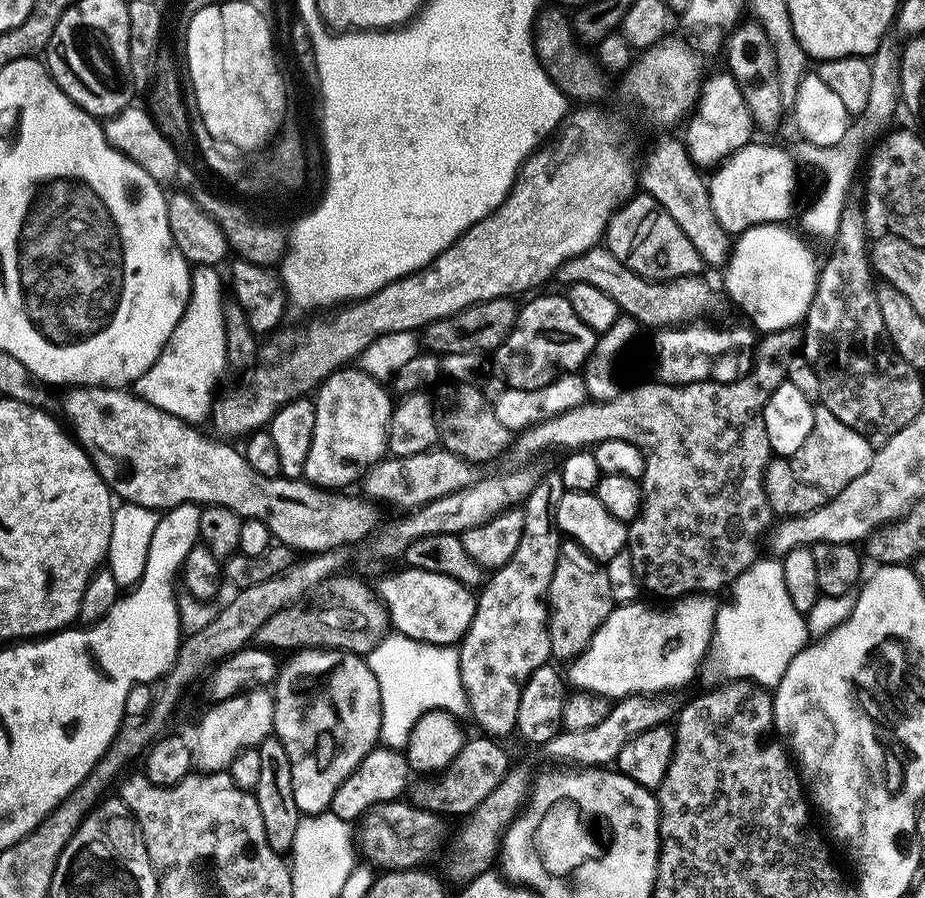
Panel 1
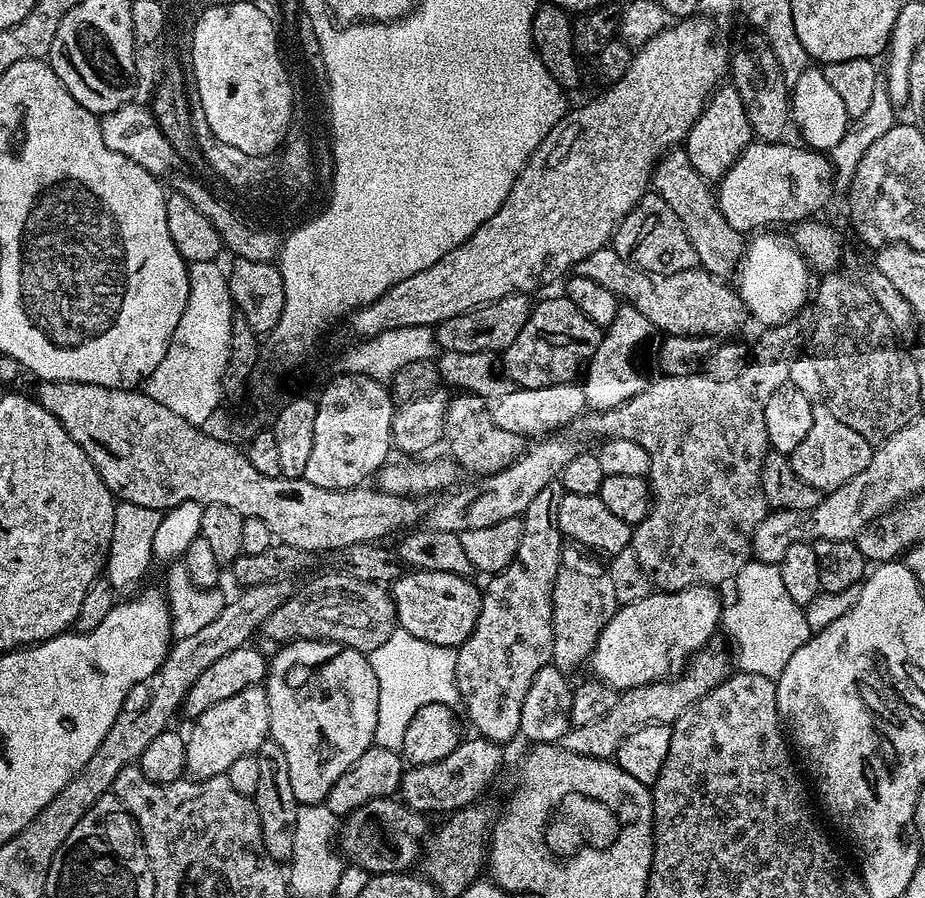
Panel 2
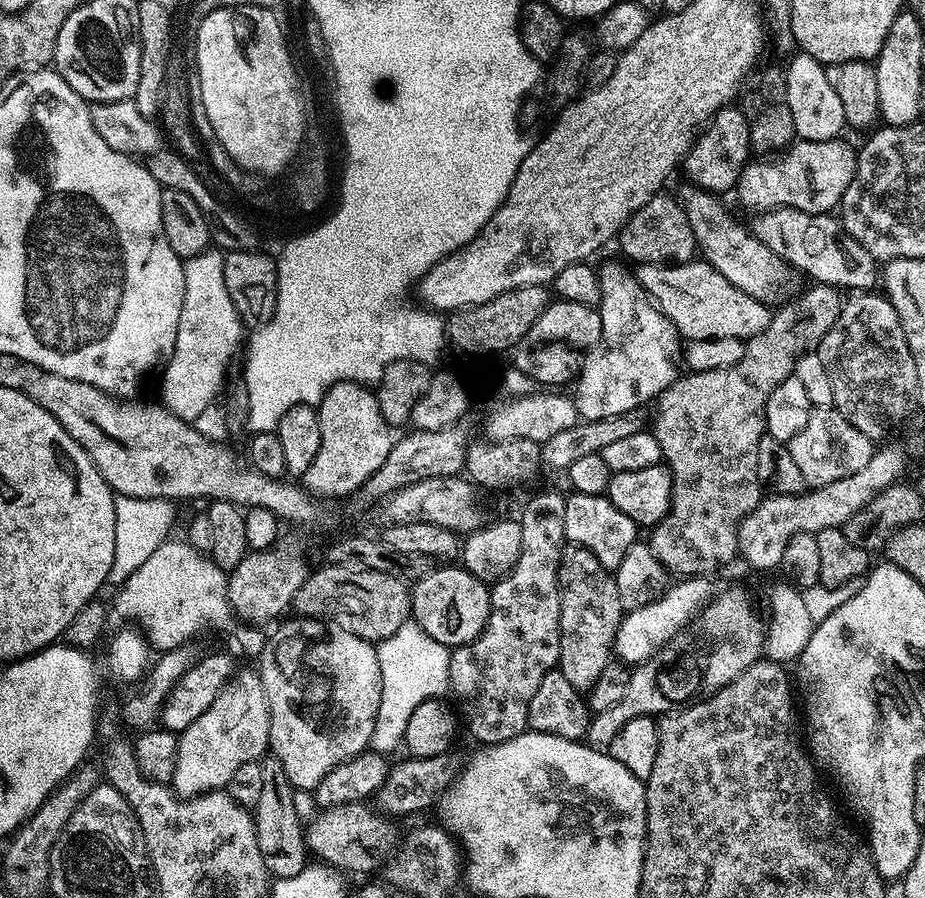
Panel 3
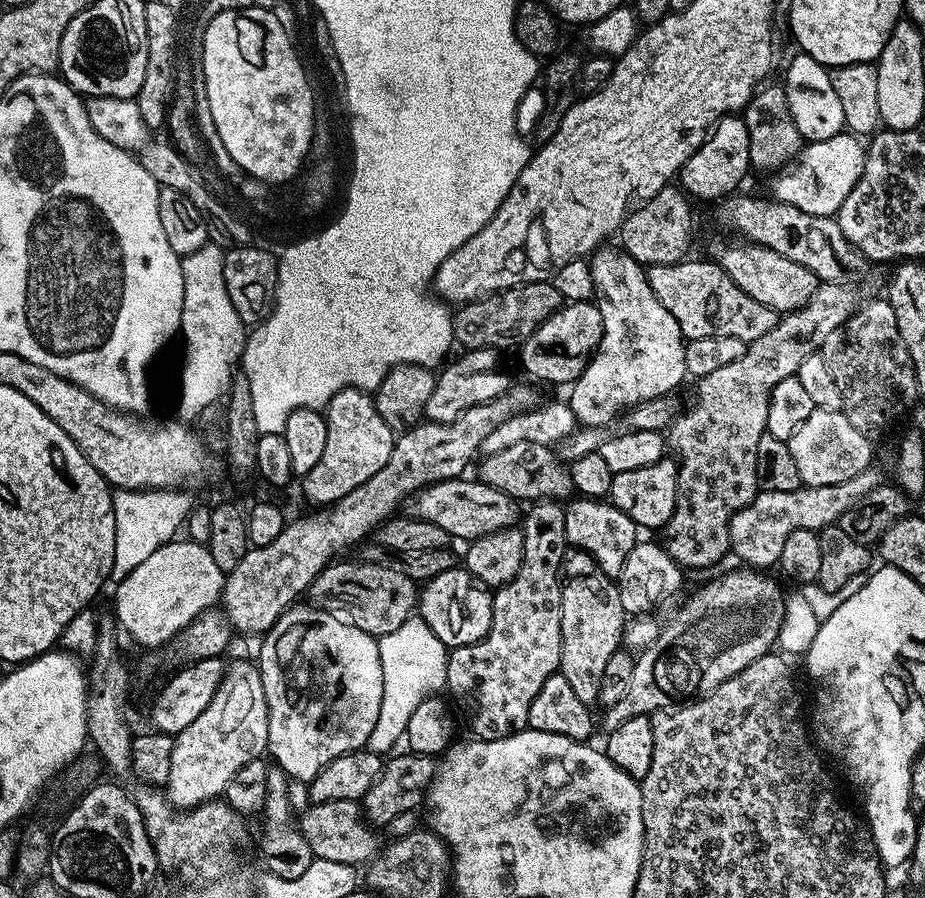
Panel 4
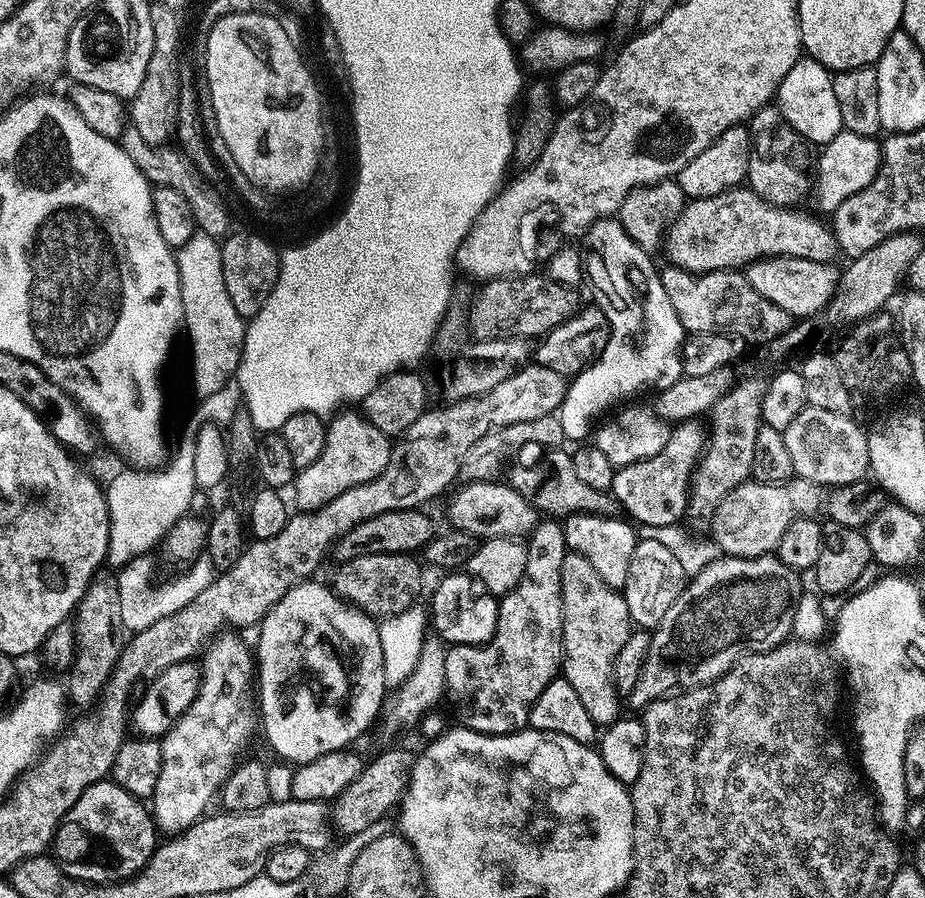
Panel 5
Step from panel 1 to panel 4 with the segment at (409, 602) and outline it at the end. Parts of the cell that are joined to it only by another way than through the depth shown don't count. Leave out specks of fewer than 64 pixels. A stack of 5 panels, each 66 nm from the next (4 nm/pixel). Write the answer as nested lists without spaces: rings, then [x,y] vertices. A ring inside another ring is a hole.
[[[457,566],[445,573],[439,573],[432,580],[427,581],[418,592],[418,616],[419,619],[434,630],[434,634],[449,649],[461,648],[467,644],[477,644],[490,630],[492,625],[492,597],[493,593],[478,578],[468,573],[467,568]]]

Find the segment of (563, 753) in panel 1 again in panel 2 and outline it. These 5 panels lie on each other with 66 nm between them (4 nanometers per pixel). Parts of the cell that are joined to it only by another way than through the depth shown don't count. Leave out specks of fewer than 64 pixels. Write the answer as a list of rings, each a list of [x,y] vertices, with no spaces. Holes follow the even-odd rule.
[[[705,646],[687,661],[688,669],[681,676],[656,680],[637,688],[625,688],[617,695],[616,705],[598,722],[586,726],[573,726],[564,735],[562,747],[579,756],[606,760],[615,757],[618,746],[634,730],[647,724],[671,725],[694,702],[698,702],[710,690],[714,690],[729,675],[730,656],[720,648]],[[692,660],[692,661],[691,661]],[[676,676],[676,677],[675,677]],[[673,679],[673,680],[672,680]]]

